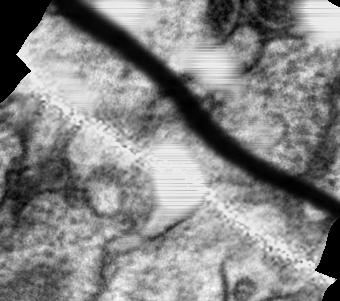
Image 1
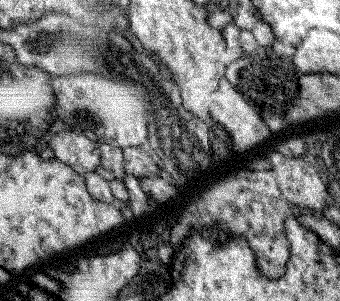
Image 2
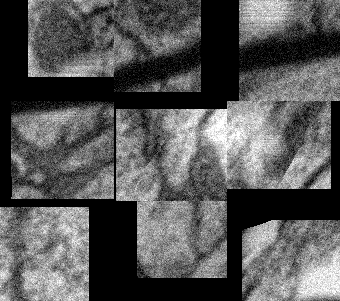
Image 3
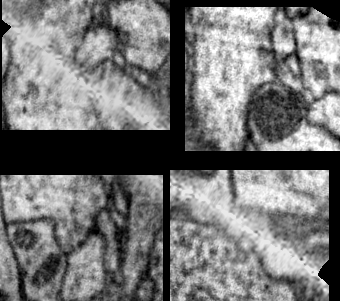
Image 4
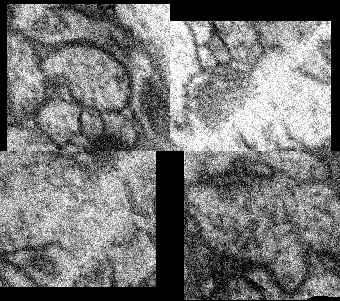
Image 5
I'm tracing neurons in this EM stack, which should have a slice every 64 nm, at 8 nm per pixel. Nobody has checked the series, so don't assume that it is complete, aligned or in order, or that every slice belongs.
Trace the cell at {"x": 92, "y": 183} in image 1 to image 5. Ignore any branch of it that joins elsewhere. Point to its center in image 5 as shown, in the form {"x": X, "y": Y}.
{"x": 61, "y": 119}

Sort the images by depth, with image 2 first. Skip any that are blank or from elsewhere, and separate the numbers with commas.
2, 5, 3, 4, 1

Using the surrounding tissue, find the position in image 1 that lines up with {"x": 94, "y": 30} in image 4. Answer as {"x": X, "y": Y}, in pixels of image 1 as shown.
{"x": 94, "y": 206}

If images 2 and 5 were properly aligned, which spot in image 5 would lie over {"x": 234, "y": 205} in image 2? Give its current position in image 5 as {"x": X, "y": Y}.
{"x": 253, "y": 233}

